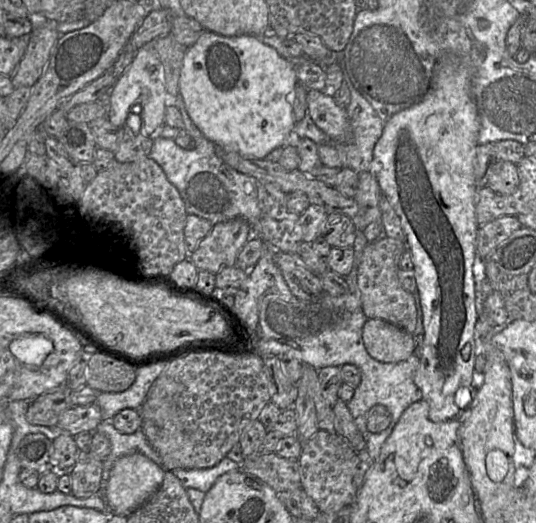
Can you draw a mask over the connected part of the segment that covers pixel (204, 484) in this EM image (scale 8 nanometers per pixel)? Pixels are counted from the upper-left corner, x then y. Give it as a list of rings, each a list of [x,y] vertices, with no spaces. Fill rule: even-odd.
[[[224,457],[216,465],[209,468],[175,468],[172,472],[186,489],[194,488],[206,493],[219,476],[238,469],[240,469],[239,464],[228,457]]]

